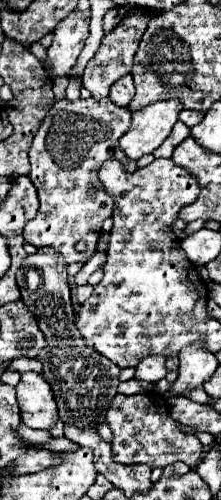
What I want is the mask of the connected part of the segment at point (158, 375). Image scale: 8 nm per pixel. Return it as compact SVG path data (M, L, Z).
M147 356L135 366L135 378L145 382L157 382L165 378L165 358L163 356Z

